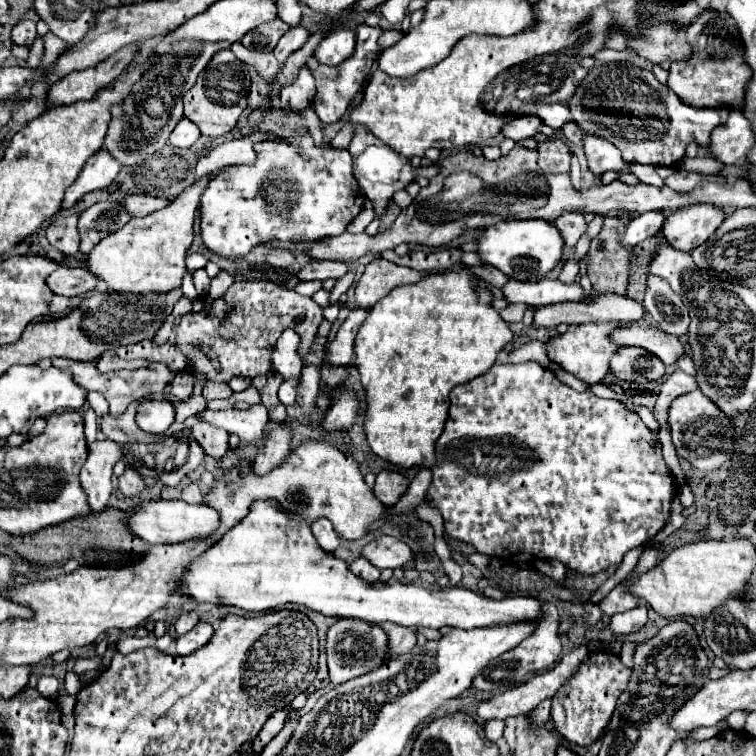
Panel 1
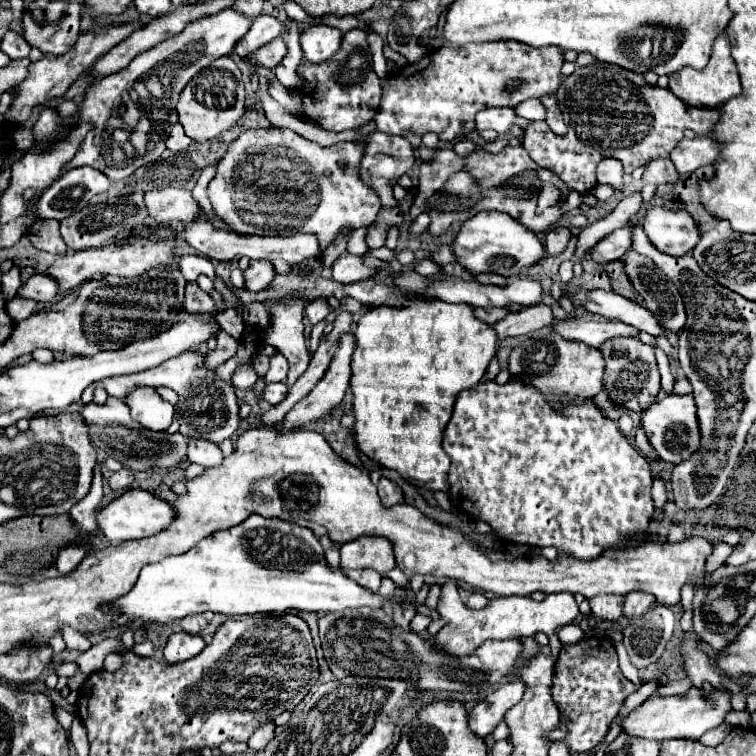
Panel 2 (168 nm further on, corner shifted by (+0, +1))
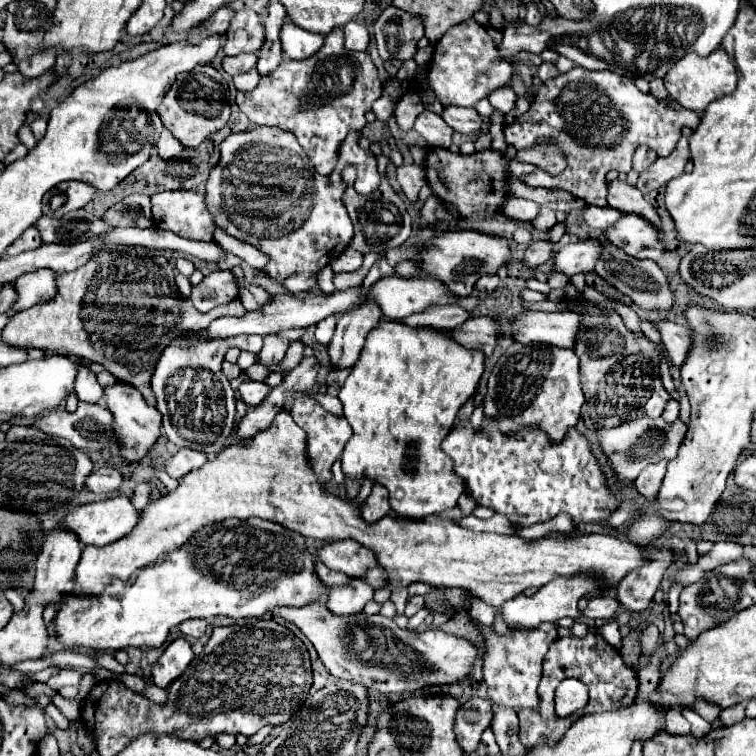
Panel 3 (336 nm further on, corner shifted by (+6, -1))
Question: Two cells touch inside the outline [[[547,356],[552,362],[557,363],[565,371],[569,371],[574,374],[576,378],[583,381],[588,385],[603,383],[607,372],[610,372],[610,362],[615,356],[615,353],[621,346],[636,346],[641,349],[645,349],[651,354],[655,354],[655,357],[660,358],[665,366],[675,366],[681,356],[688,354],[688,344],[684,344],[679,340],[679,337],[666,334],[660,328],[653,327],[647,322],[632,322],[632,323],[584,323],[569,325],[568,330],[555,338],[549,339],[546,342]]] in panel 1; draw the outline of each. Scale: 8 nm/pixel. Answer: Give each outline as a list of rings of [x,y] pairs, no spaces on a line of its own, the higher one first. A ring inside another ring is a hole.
[[[632,322],[632,323],[620,323],[619,329],[615,330],[612,334],[612,341],[615,341],[618,346],[636,346],[641,349],[645,349],[651,354],[655,354],[655,357],[660,358],[665,366],[675,366],[681,356],[688,354],[688,344],[684,344],[679,340],[679,337],[666,334],[660,328],[653,327],[647,322]]]
[[[584,323],[569,325],[568,330],[546,342],[547,356],[565,371],[574,374],[576,378],[588,385],[603,383],[607,372],[610,372],[610,362],[620,346],[612,341],[612,334],[620,325],[614,323]]]

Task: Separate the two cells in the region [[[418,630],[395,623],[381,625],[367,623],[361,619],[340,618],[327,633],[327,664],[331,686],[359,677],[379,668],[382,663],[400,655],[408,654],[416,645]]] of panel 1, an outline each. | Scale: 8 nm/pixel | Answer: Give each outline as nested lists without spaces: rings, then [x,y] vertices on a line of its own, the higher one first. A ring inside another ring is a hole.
[[[340,618],[327,633],[327,664],[331,686],[359,677],[379,668],[386,661],[387,635],[380,625],[361,619]]]
[[[382,622],[380,626],[387,635],[386,661],[408,654],[408,651],[413,650],[418,630],[390,622]]]

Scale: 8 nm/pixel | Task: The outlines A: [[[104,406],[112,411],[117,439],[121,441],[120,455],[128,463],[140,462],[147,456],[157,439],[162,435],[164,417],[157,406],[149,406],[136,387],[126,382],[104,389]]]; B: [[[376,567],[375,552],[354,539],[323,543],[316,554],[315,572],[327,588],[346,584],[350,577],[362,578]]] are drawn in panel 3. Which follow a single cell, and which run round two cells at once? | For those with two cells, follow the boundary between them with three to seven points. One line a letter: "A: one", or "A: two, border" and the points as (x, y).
A: one
B: two, border (316, 560), (319, 559), (329, 568), (342, 571), (349, 578)

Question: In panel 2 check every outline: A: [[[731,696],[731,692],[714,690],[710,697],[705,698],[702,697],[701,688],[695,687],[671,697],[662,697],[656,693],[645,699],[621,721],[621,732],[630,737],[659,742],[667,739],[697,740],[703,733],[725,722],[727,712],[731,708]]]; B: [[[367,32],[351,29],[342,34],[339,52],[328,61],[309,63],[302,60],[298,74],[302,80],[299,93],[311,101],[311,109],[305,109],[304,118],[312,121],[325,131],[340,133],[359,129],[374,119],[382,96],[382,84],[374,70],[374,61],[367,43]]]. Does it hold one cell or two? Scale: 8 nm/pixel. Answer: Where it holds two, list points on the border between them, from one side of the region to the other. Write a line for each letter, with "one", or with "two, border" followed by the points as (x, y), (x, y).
A: one
B: one

